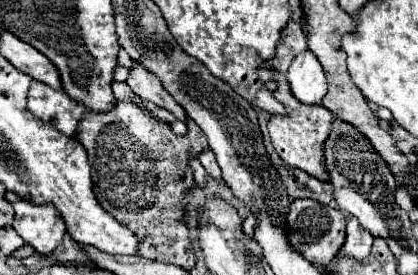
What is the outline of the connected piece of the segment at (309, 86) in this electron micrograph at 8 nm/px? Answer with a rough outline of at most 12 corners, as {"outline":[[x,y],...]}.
{"outline":[[308,50],[286,78],[296,100],[322,104],[326,74]]}

